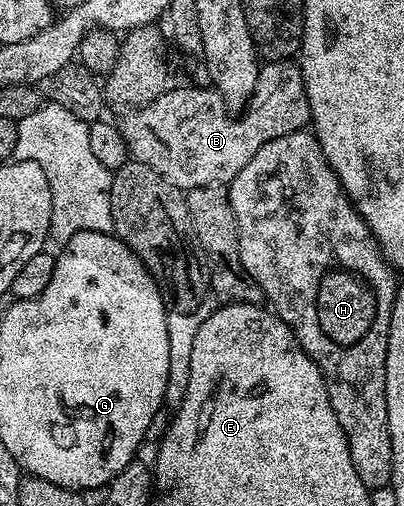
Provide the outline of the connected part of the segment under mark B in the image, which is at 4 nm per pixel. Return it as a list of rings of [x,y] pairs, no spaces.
[[[294,59],[269,60],[259,69],[259,81],[246,108],[234,120],[221,94],[211,86],[190,86],[163,92],[152,102],[136,107],[121,120],[121,131],[127,140],[128,151],[136,161],[152,167],[171,184],[184,190],[227,186],[242,168],[273,138],[304,131],[311,124],[311,107],[303,81],[303,69]]]

